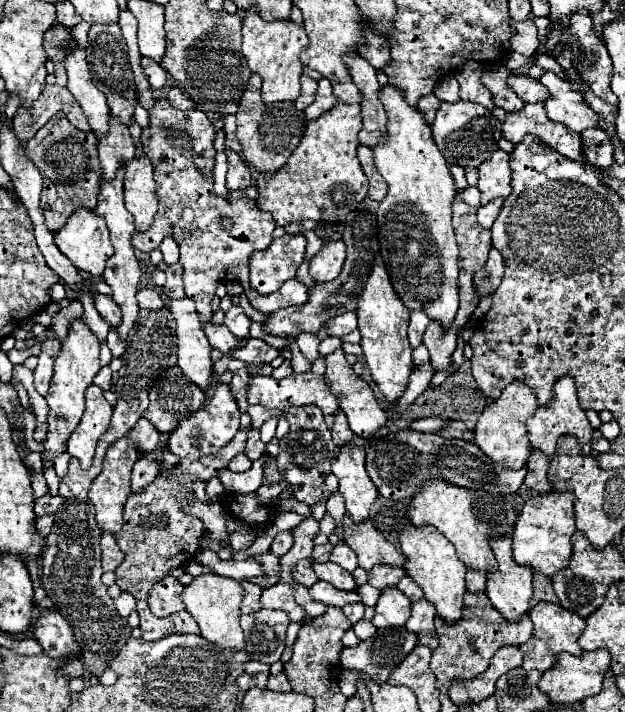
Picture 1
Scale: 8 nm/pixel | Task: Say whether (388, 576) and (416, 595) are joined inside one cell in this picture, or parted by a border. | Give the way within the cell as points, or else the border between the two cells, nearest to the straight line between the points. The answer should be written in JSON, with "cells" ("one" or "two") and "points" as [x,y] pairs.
{"cells":"two","points":[[396,586],[399,583],[399,580],[402,577],[404,577],[404,575],[407,574]]}

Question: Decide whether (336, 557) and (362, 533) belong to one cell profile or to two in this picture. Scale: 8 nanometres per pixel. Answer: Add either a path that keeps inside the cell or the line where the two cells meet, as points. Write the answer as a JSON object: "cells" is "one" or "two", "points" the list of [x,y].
{"cells":"two","points":[[345,543],[346,545],[348,545],[348,547],[350,547],[350,549],[352,549],[352,551],[354,551],[354,553],[356,553],[359,566]]}

